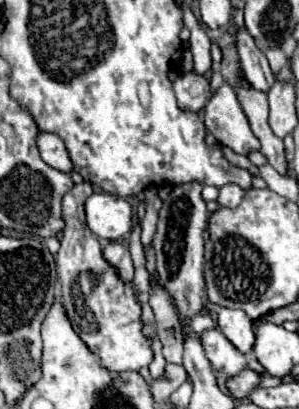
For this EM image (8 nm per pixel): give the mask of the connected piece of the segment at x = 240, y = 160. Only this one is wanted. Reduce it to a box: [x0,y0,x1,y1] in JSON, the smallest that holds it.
[221,146,257,176]

